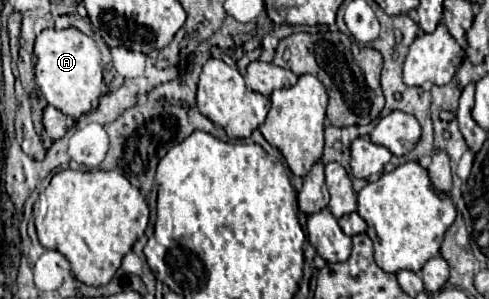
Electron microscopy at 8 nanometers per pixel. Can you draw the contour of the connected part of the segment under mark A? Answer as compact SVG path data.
M77 28L43 30L34 43L33 66L35 82L51 106L73 118L79 118L97 108L103 86L103 68L99 48L91 36L79 32Z

